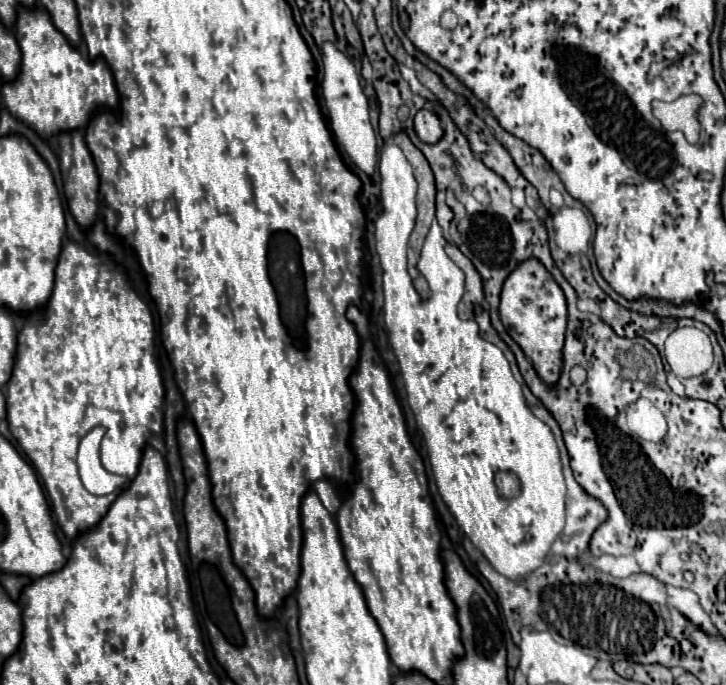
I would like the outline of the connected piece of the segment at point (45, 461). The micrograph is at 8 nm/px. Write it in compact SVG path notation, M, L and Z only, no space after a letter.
M64 240L62 252L60 252L60 258L58 258L58 266L56 266L56 282L54 282L54 288L52 288L52 294L50 294L46 306L22 314L22 330L18 332L12 376L6 382L6 414L8 414L10 432L18 440L18 444L22 446L26 456L30 458L30 462L36 468L38 476L42 478L44 488L46 488L46 492L48 492L48 496L52 500L56 522L58 522L58 526L62 528L62 532L68 538L76 538L76 534L80 534L80 530L88 530L88 526L96 526L96 522L100 522L100 518L108 512L108 506L116 498L114 494L106 494L106 496L90 494L82 486L80 476L78 476L78 468L76 468L76 452L78 452L80 440L92 428L104 426L106 434L104 434L104 438L100 442L100 462L102 462L102 466L106 470L110 470L110 472L136 472L136 466L140 464L142 451L146 442L148 442L148 436L162 432L162 400L164 400L164 384L162 384L160 368L158 368L156 358L154 358L154 324L152 324L152 316L150 316L148 306L134 292L134 288L130 284L130 278L124 274L122 266L112 262L110 254L92 254L82 244L78 244L74 240Z

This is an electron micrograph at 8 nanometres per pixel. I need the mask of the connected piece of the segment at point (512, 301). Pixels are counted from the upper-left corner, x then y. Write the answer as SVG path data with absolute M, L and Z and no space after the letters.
M530 258L528 262L522 262L504 282L502 294L500 294L500 318L504 328L510 332L512 340L524 350L524 354L530 358L536 374L546 382L548 386L556 386L562 370L562 346L564 346L564 332L566 332L566 298L556 286L554 278L536 262Z

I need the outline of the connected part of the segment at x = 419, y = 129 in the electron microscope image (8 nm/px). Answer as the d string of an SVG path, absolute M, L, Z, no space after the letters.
M422 108L416 112L414 116L414 130L418 134L418 138L422 142L428 142L428 144L434 144L442 138L442 126L440 126L440 120L436 118L436 114L428 108Z

